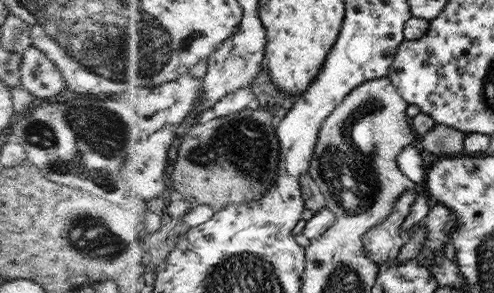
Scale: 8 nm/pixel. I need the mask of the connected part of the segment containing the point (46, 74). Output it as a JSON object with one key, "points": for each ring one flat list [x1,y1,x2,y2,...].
{"points":[[30,46,20,62,21,84,24,89,45,102,66,89,60,70,37,47]]}

